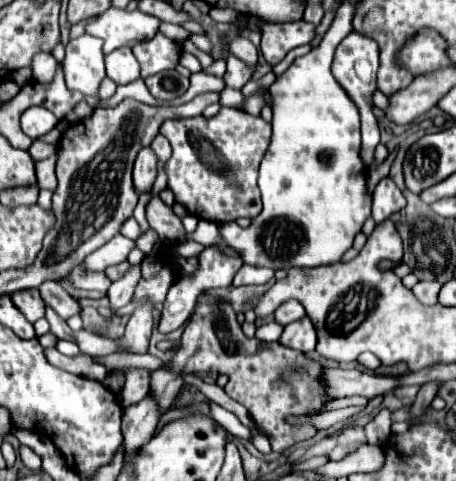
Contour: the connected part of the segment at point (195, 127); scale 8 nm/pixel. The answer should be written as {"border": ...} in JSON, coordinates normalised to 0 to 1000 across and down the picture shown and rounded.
{"border":[[[487,222],[478,239],[452,247],[443,239],[412,247],[364,247],[355,281],[373,285],[377,326],[368,335],[368,389],[412,443],[496,464],[522,451],[561,451],[575,435],[566,393],[566,343],[588,310],[596,281],[592,256],[553,243],[531,227]]]}

